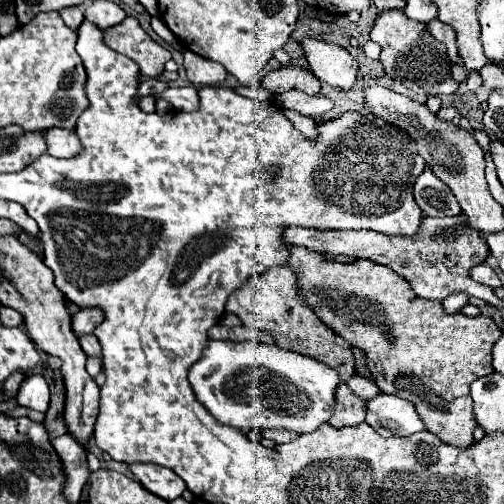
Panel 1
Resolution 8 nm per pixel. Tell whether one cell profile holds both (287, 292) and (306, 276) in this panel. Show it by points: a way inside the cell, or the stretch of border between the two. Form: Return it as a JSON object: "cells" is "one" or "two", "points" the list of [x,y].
{"cells":"two","points":[[287,264],[295,273],[295,277],[297,277],[297,291],[302,295],[305,303],[330,328]]}

